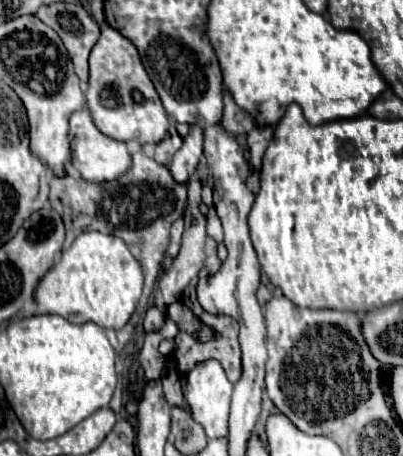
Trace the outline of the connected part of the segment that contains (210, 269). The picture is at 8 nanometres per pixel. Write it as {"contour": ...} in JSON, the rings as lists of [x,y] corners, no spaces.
{"contour":[[[208,238],[208,240],[206,240],[206,266],[200,270],[198,278],[216,274],[216,272],[220,270],[220,266],[222,266],[222,262],[220,262],[218,256],[216,256],[216,242],[214,242],[212,238]]]}

